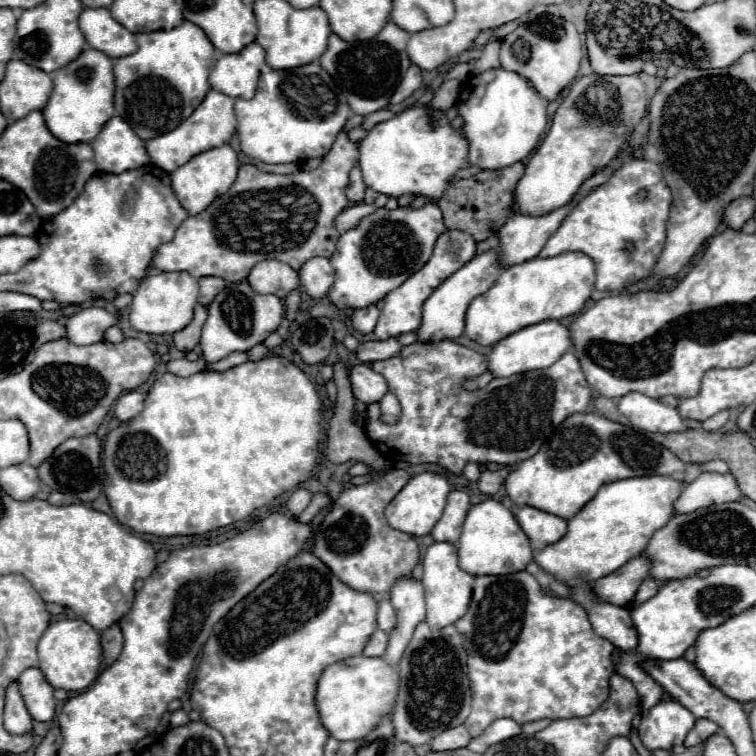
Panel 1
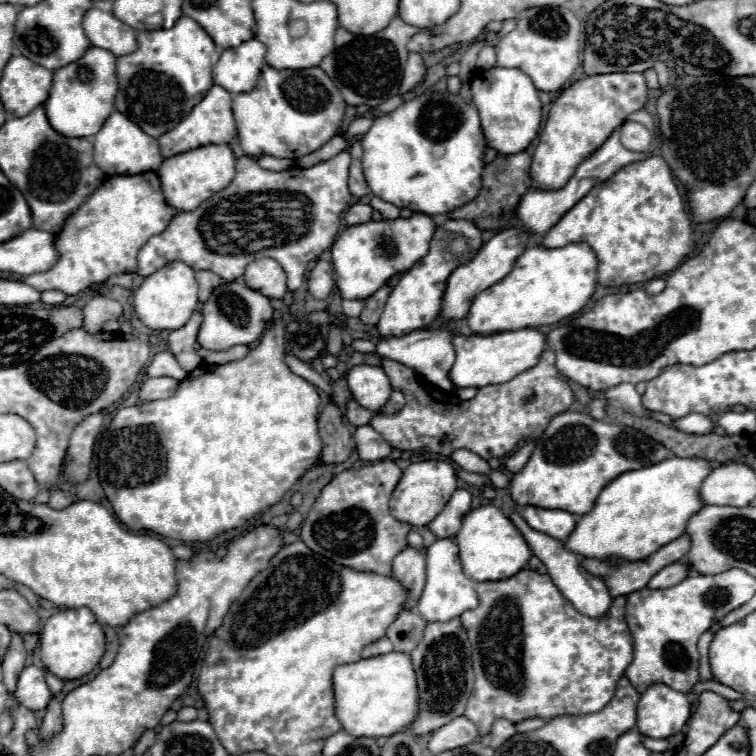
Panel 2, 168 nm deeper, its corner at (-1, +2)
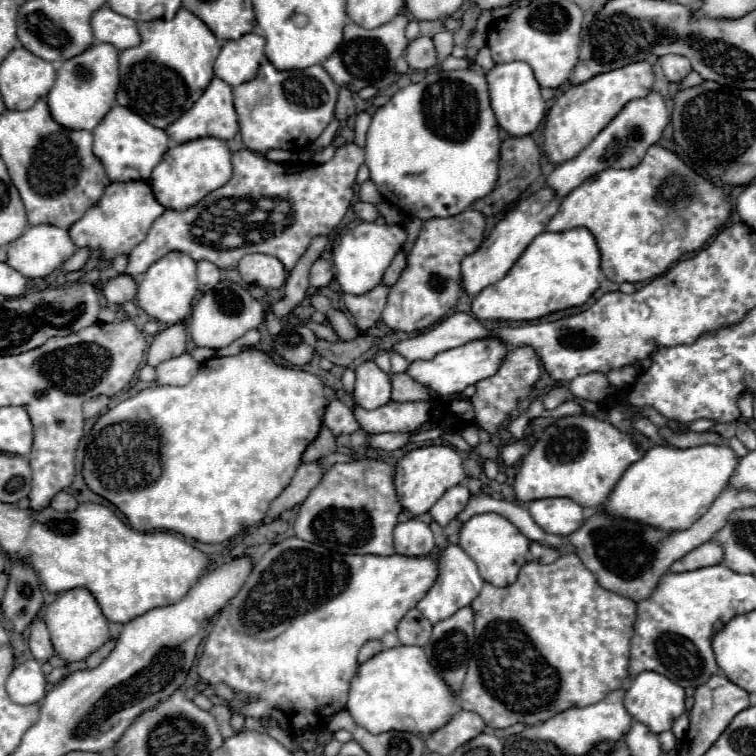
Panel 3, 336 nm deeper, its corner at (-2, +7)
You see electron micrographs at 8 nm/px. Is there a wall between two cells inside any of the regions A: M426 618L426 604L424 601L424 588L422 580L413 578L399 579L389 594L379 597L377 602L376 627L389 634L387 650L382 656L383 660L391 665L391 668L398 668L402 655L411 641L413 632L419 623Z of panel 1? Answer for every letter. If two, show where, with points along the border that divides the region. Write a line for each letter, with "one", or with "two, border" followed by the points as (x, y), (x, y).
A: two, border (387, 595), (395, 614), (395, 624), (389, 633)

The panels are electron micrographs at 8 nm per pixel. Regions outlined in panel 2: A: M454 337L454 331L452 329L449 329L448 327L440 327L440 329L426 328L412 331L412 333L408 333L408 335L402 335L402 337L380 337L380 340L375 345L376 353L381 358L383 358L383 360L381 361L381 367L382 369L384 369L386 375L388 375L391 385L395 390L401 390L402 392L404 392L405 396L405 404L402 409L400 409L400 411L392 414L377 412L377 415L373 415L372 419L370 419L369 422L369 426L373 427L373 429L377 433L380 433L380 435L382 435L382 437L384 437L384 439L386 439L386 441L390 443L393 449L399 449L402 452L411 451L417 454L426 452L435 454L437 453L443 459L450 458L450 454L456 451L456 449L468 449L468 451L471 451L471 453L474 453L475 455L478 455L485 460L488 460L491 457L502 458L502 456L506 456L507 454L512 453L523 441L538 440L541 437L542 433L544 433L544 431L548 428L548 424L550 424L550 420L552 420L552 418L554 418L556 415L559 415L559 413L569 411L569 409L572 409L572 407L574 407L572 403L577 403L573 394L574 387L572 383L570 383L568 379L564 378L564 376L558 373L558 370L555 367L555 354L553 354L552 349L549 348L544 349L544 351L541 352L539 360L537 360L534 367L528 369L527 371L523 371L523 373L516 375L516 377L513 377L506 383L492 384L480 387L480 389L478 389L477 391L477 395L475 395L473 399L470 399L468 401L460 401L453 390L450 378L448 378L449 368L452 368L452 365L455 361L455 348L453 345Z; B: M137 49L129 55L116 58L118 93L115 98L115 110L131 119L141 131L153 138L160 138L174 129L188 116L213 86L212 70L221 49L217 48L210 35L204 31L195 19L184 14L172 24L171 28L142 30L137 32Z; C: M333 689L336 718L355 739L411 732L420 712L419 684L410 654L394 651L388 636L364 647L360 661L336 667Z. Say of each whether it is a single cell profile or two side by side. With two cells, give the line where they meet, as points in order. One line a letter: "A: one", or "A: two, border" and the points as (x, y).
A: two, border (383, 360), (390, 358), (401, 362), (428, 383), (445, 391), (453, 391)
B: one
C: two, border (392, 650), (384, 654), (361, 658)

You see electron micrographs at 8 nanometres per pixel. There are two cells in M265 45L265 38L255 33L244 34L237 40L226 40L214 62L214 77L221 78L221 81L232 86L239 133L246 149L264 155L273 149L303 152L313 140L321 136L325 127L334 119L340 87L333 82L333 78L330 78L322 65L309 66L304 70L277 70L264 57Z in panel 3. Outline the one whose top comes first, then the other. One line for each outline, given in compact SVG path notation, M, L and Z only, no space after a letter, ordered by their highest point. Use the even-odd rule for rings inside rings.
M255 33L244 34L237 40L226 40L214 62L214 77L221 78L221 81L227 82L232 87L253 80L264 57L265 45L265 38Z
M263 57L253 80L232 87L239 133L246 149L264 155L273 149L303 152L334 119L339 90L322 65L281 71Z

